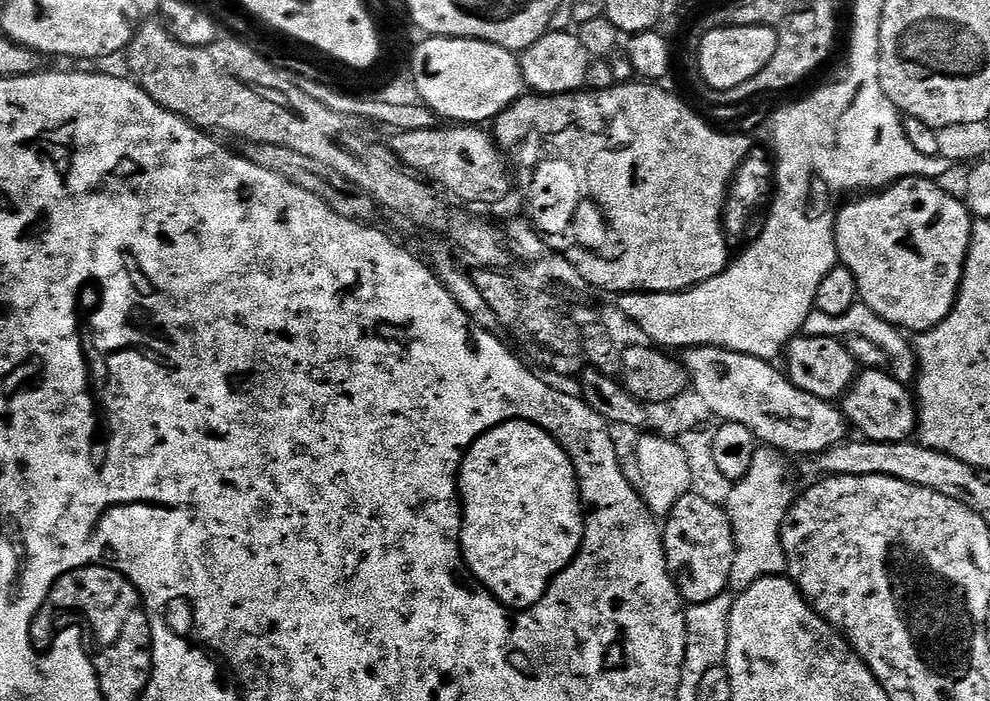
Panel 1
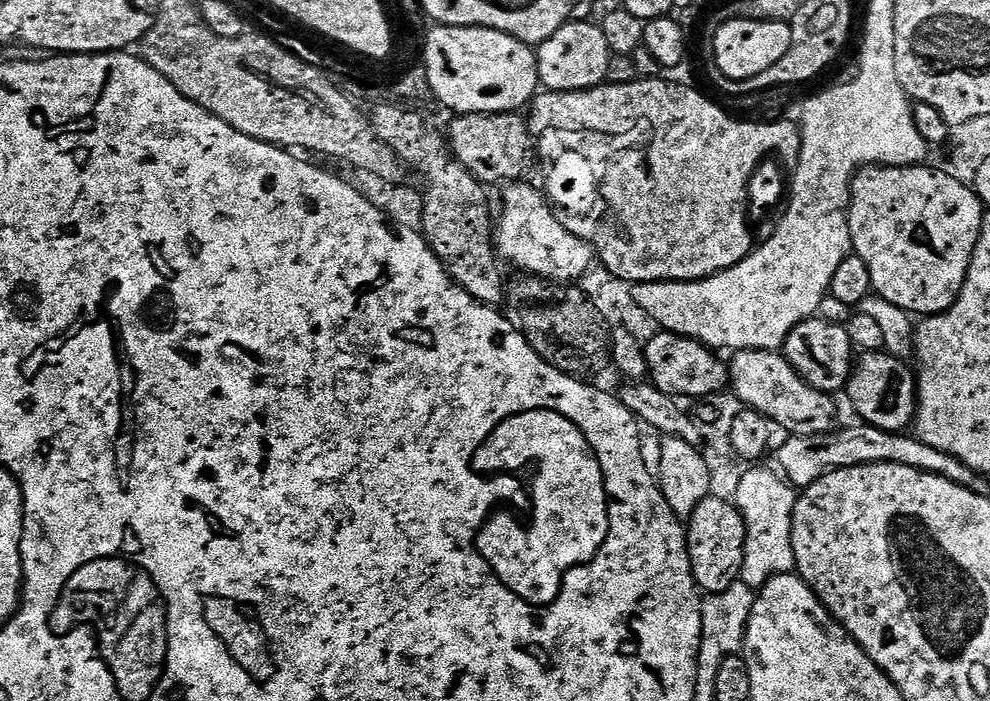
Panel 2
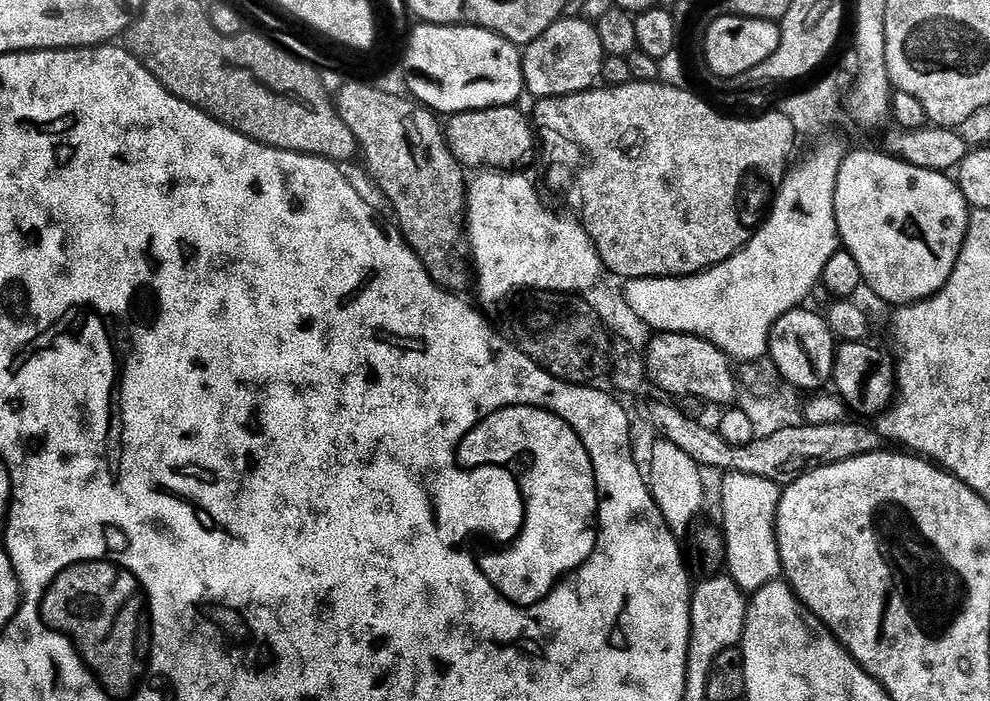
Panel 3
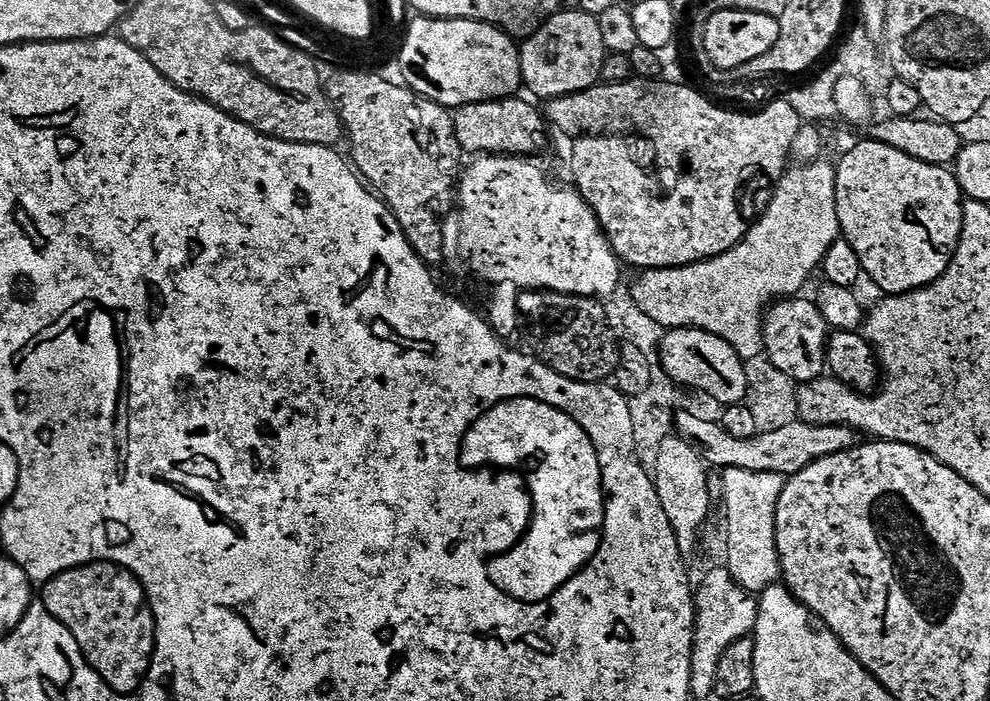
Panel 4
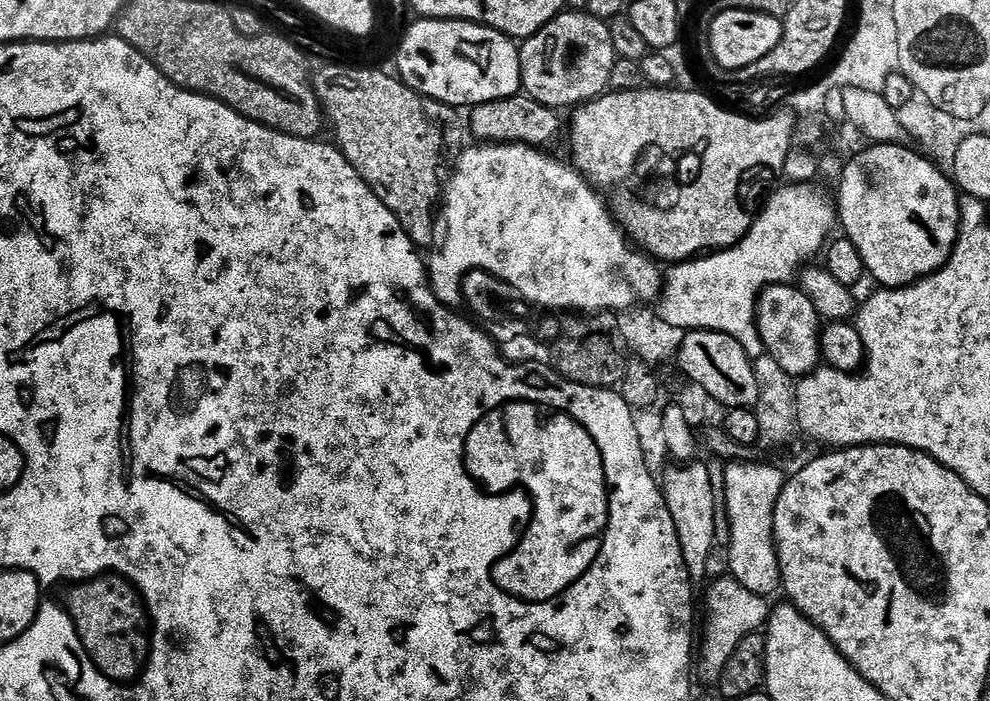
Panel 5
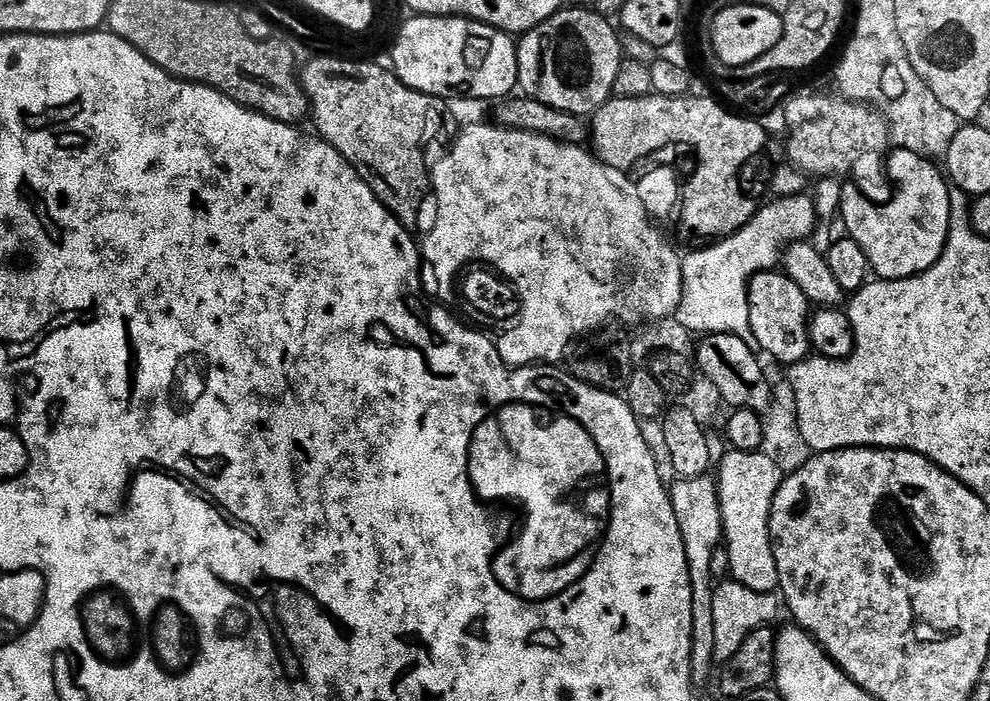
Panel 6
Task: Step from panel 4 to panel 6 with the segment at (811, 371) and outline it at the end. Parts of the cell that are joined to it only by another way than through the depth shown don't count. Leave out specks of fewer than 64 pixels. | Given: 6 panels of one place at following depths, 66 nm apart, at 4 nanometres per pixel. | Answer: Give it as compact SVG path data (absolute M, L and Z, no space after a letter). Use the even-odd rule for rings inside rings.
M783 271L759 272L748 284L750 330L756 339L755 347L770 354L781 366L791 366L810 355L808 322L810 303L797 283Z

